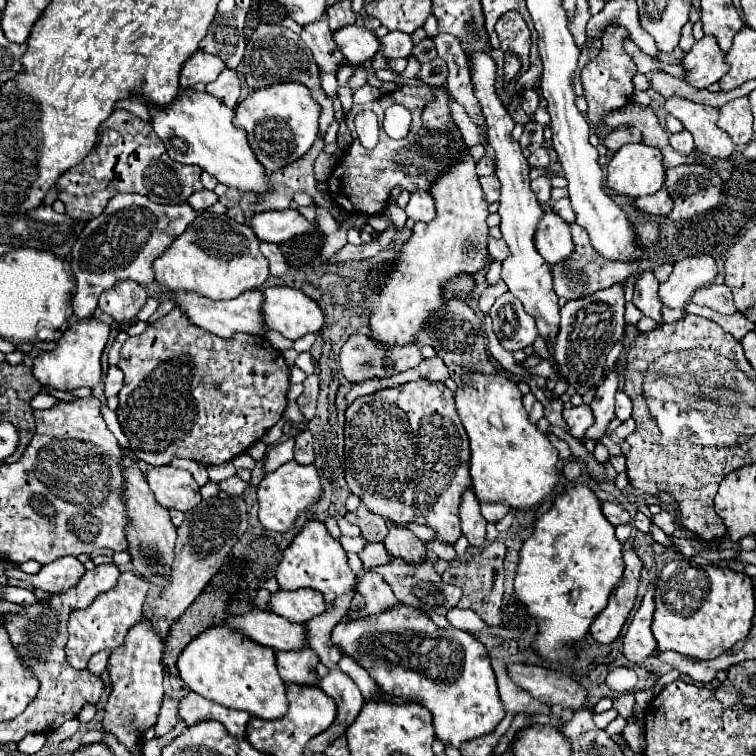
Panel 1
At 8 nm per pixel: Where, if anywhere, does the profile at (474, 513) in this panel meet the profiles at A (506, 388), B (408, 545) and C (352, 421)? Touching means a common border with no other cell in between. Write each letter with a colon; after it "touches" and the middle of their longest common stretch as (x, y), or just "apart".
A: touches (475, 494)
B: apart
C: touches (459, 507)

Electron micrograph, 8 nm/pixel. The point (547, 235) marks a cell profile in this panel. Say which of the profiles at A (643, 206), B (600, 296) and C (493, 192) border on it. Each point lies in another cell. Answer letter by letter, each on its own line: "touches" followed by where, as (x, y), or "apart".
A: apart
B: apart
C: apart

